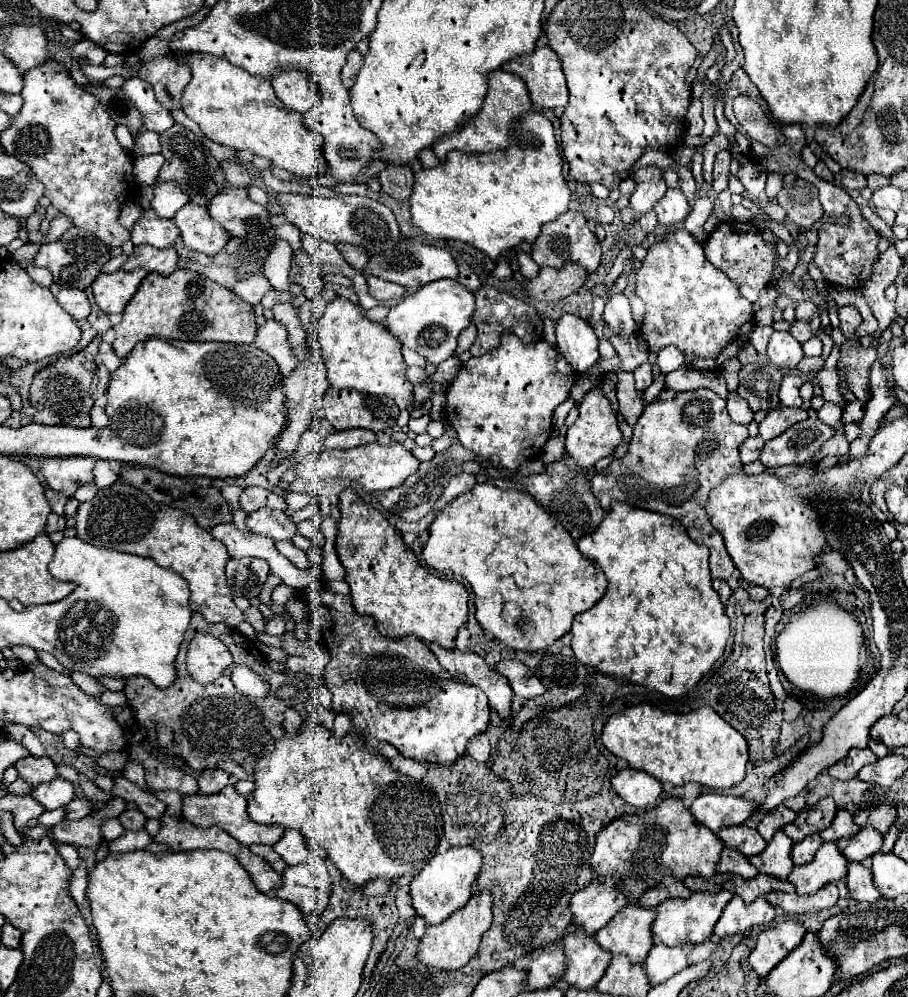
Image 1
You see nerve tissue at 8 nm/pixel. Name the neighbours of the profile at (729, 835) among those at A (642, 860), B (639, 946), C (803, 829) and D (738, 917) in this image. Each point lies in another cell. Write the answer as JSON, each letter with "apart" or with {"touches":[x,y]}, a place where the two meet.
{"A":{"touches":[721,840]},"B":"apart","C":"apart","D":"apart"}

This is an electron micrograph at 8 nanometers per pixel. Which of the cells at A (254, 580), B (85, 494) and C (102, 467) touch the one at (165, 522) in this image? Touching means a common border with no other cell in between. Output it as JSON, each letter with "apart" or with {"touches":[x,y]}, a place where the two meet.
{"A":{"touches":[226,578]},"B":{"touches":[91,499]},"C":{"touches":[108,486]}}

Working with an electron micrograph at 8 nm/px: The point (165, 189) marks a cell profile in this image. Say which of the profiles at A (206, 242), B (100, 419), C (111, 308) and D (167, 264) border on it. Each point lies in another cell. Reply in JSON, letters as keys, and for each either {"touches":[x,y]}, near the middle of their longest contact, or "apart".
{"A":{"touches":[179,209]},"B":"apart","C":"apart","D":"apart"}

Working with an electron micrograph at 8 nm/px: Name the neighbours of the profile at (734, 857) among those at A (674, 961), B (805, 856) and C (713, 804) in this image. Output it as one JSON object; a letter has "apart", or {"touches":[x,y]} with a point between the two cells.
{"A":"apart","B":"apart","C":"apart"}

